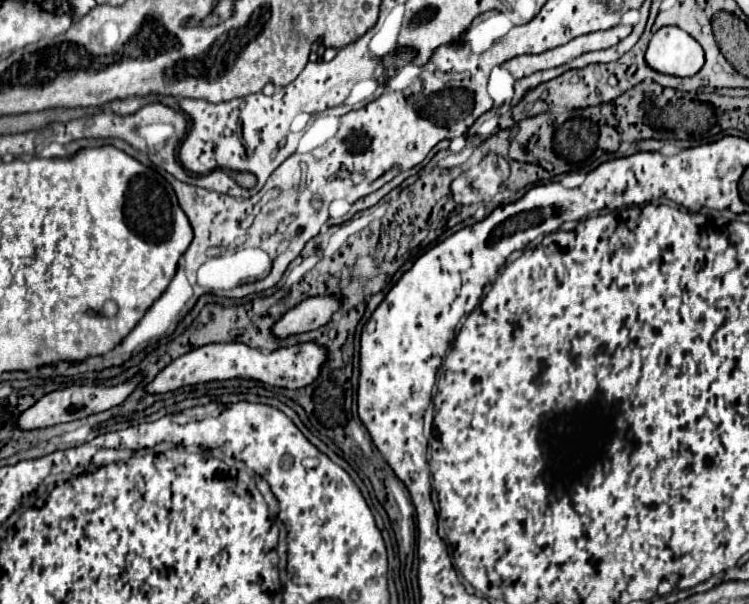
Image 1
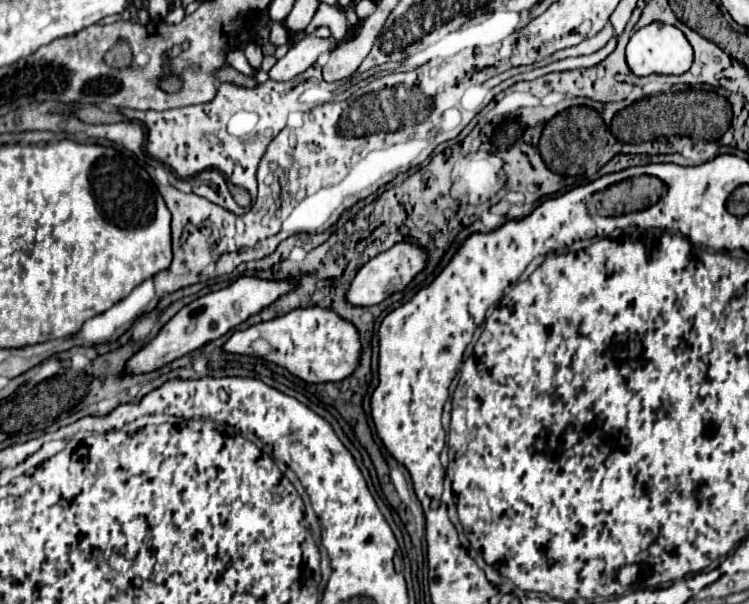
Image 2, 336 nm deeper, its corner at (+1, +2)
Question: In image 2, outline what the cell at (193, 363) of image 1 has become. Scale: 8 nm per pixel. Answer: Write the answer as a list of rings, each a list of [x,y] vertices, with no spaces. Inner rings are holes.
[[[322,307],[294,309],[288,315],[276,317],[272,321],[256,323],[244,331],[234,331],[234,335],[224,345],[224,351],[254,355],[252,343],[258,339],[266,339],[272,345],[272,353],[268,353],[264,359],[288,369],[290,373],[308,383],[342,381],[350,377],[358,367],[362,353],[358,329],[332,309]]]

